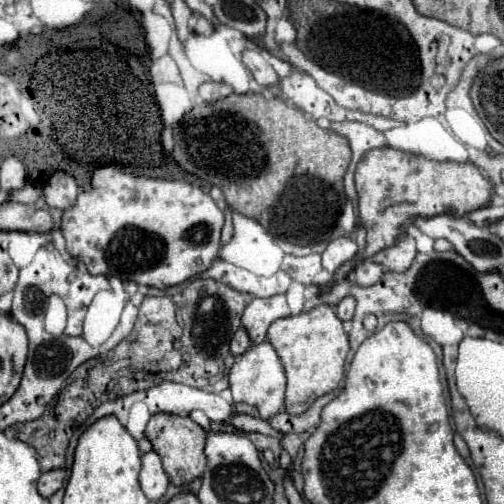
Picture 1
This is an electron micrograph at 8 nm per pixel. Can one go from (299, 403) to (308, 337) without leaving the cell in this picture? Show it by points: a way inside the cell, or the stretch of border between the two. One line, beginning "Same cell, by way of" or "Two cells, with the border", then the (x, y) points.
Same cell, by way of (309, 370)

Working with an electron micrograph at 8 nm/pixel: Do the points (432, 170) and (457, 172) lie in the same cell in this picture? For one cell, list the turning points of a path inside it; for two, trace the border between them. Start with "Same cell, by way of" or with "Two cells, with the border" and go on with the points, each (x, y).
Same cell, by way of (444, 177)

